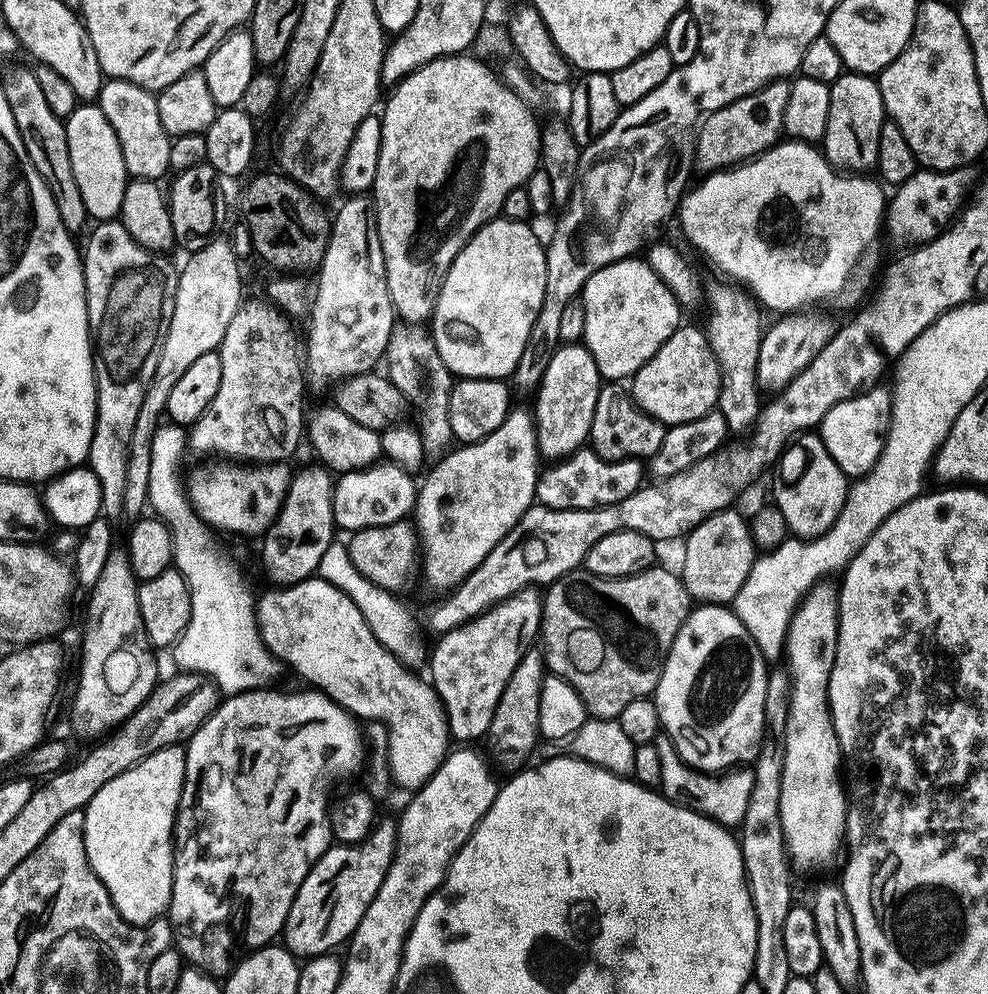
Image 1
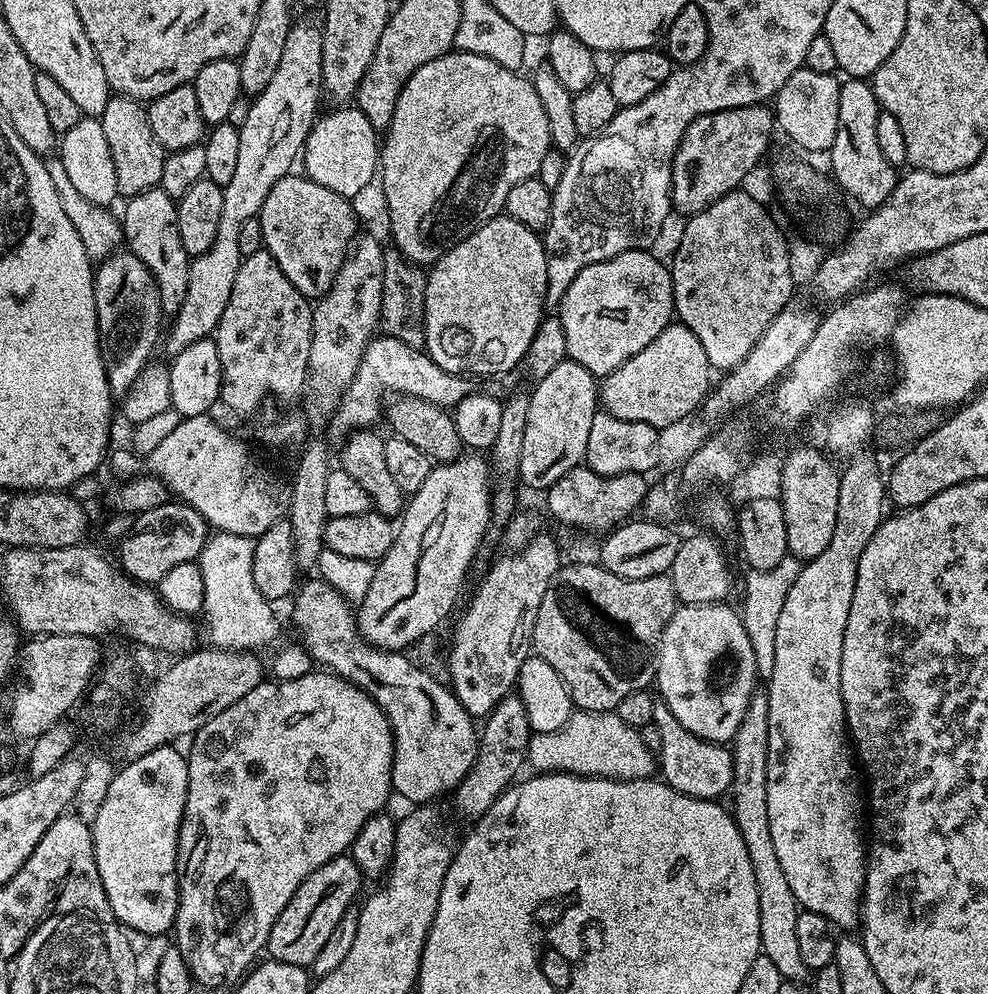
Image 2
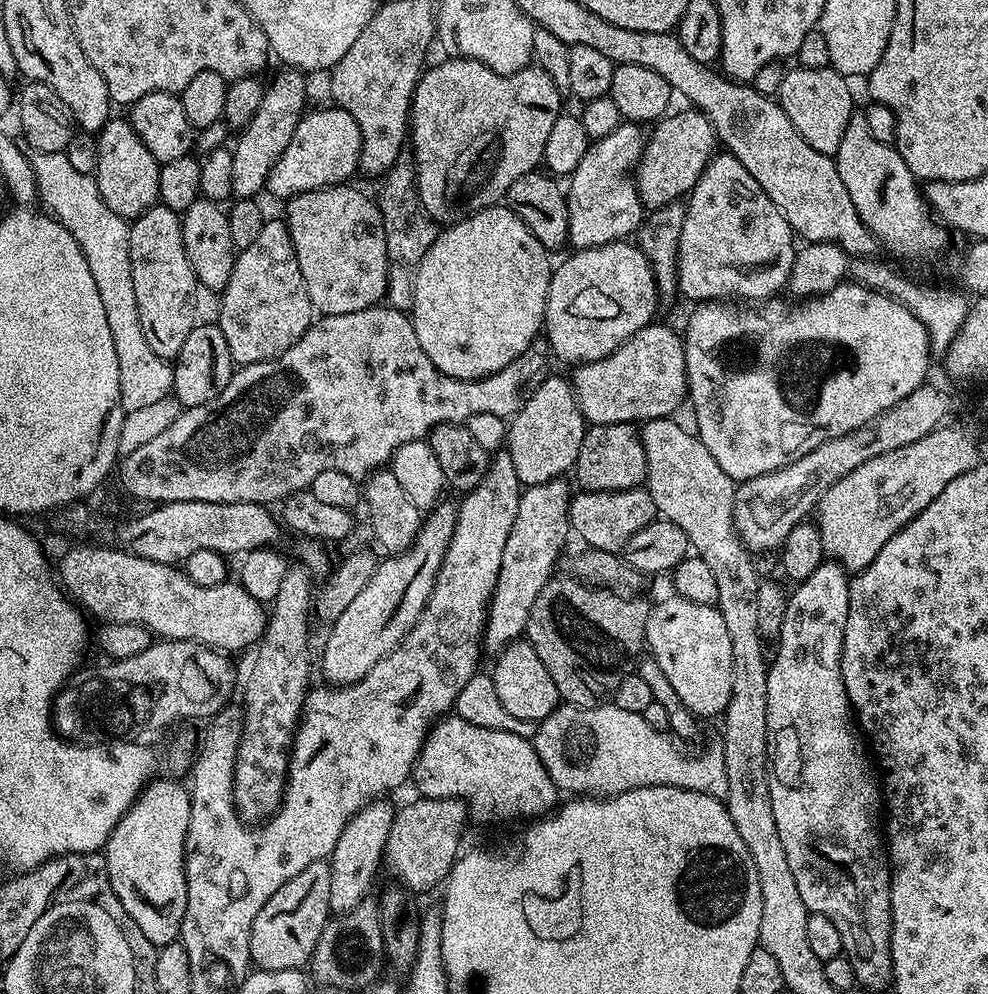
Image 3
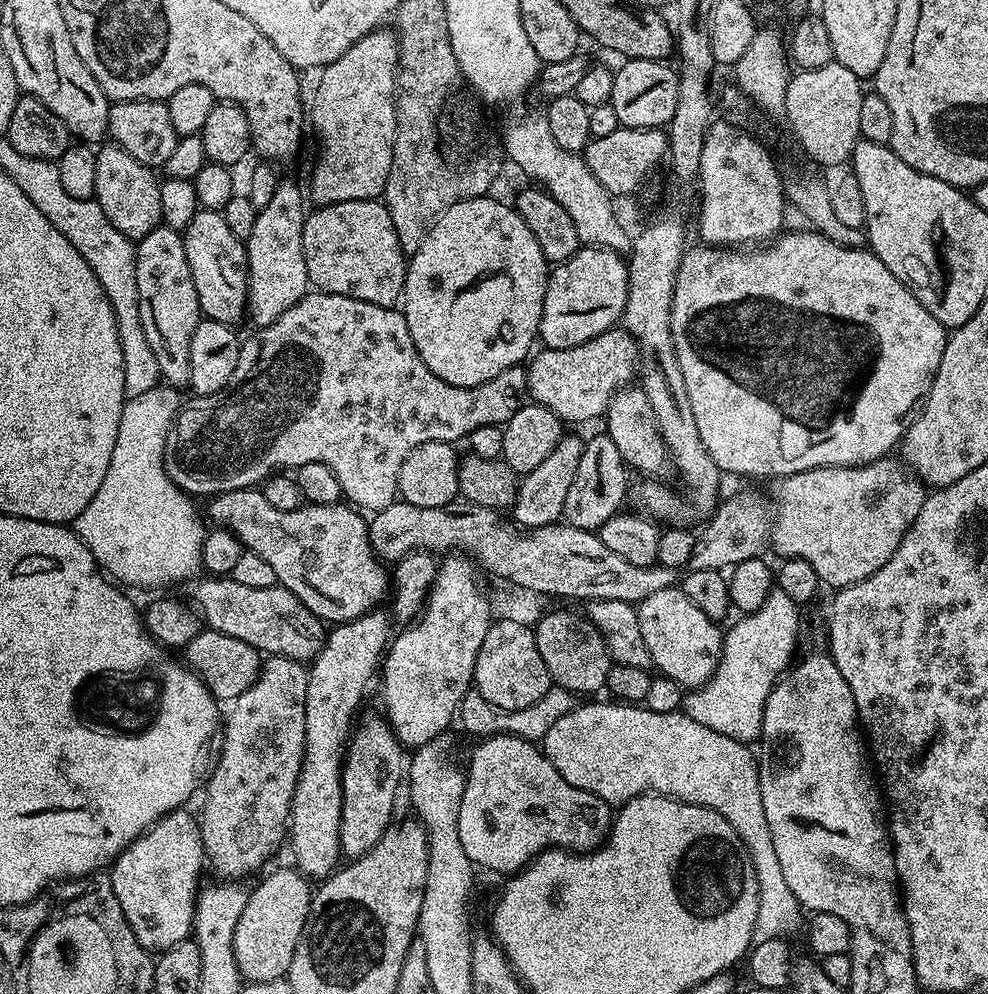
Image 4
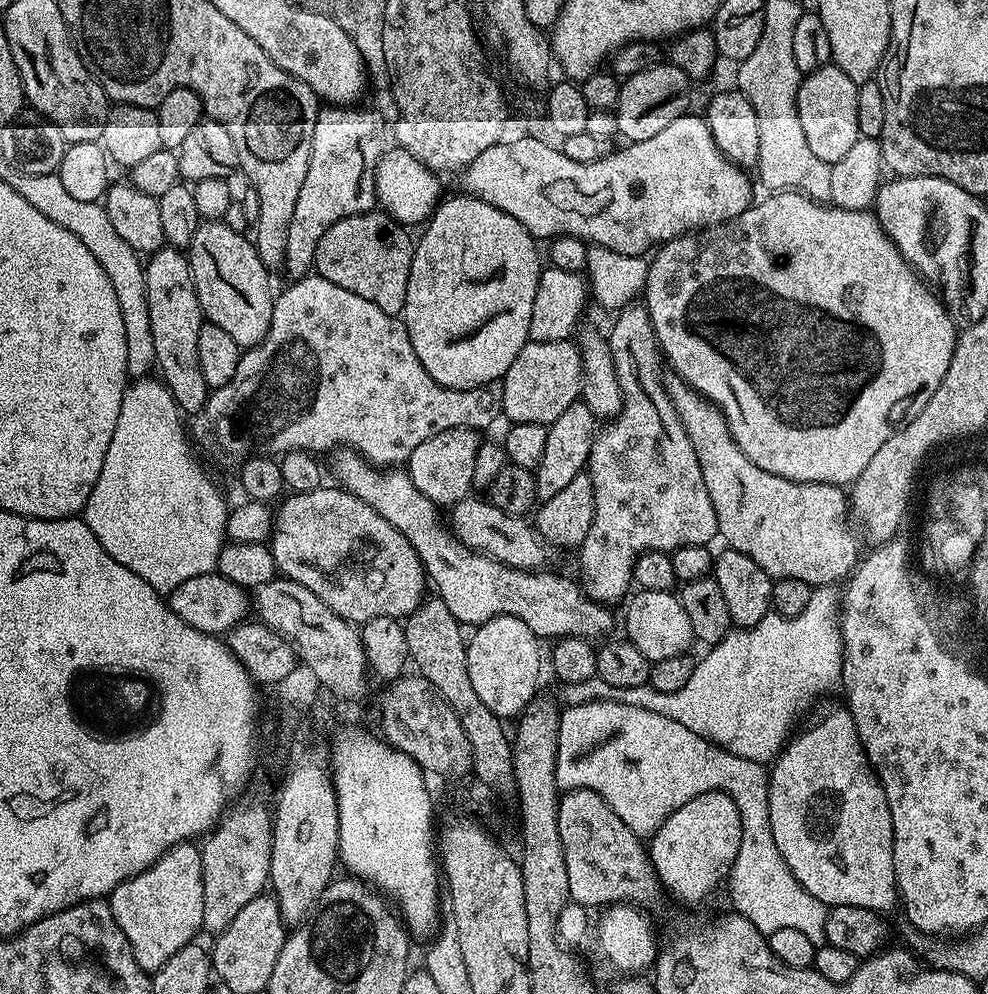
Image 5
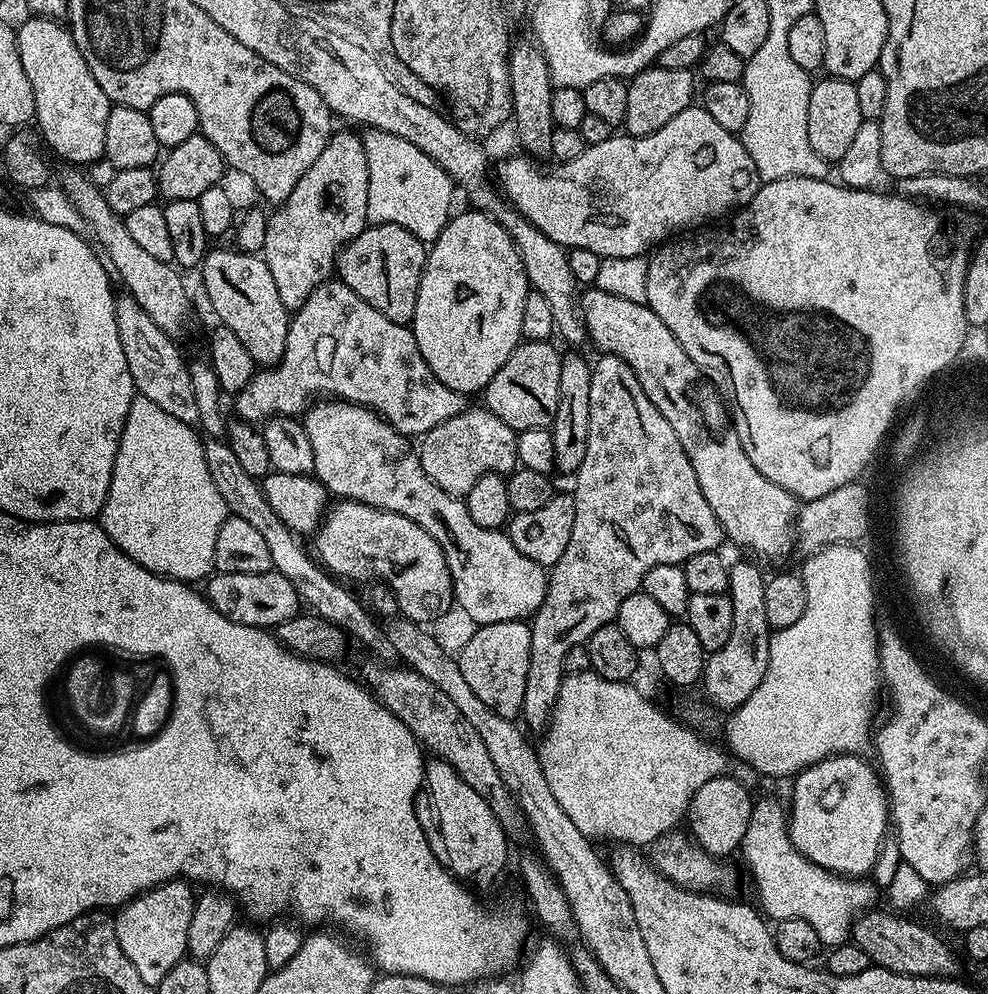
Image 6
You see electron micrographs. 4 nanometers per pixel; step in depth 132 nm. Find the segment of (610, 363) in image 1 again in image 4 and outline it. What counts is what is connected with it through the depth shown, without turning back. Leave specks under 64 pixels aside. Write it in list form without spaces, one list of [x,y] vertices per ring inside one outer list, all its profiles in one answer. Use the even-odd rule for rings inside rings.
[[[581,247],[566,262],[551,269],[542,306],[539,343],[544,348],[573,348],[617,327],[628,297],[625,257],[609,248]]]

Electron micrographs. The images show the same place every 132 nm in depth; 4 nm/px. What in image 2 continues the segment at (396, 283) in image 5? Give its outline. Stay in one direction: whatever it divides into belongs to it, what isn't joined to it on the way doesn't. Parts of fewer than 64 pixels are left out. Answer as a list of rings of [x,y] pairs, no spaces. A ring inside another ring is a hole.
[[[289,174],[274,182],[274,190],[270,190],[270,194],[266,194],[266,202],[262,202],[259,219],[263,247],[274,258],[274,262],[282,266],[282,274],[294,282],[296,289],[308,297],[309,301],[315,302],[330,290],[352,241],[358,235],[358,221],[351,199],[319,185],[304,174],[296,175]]]

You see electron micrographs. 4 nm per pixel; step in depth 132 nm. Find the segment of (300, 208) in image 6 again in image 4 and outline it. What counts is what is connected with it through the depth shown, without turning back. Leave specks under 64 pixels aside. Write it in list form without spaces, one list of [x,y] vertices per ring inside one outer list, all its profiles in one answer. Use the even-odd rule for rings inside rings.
[[[381,26],[376,31],[366,34],[358,42],[354,42],[354,46],[350,46],[350,50],[346,50],[346,54],[342,54],[342,58],[325,64],[319,73],[321,76],[320,81],[316,84],[316,93],[313,94],[312,100],[310,96],[310,128],[311,131],[313,128],[320,135],[321,148],[320,157],[316,160],[316,169],[312,172],[312,196],[310,192],[310,200],[313,205],[337,204],[351,200],[374,200],[384,195],[384,187],[388,181],[392,165],[392,151],[396,145],[396,70],[400,66],[399,39],[395,31],[388,29],[387,32],[386,29],[387,27]]]

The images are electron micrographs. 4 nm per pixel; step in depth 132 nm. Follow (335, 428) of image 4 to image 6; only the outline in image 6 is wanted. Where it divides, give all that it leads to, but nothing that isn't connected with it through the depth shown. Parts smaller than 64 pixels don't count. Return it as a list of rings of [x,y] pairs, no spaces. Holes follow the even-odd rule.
[[[339,278],[325,280],[313,290],[310,298],[306,298],[302,307],[291,313],[282,358],[274,365],[261,367],[250,383],[241,392],[235,393],[235,415],[249,422],[264,422],[273,416],[296,418],[313,403],[314,398],[323,397],[320,396],[323,392],[328,395],[325,397],[371,408],[383,416],[384,421],[396,432],[409,438],[423,437],[431,428],[464,411],[466,407],[465,393],[450,390],[438,382],[434,370],[426,366],[411,327],[390,322],[386,314],[378,314],[370,302],[358,298],[358,294],[354,294],[354,290],[350,290],[350,286],[346,286]]]

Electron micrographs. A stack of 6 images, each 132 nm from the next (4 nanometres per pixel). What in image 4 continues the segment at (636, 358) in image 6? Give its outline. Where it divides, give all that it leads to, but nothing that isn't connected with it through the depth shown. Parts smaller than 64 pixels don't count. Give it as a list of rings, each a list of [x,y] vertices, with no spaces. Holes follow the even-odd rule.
[[[885,458],[875,460],[869,464],[859,464],[853,468],[811,468],[805,472],[795,472],[789,476],[781,476],[775,481],[776,484],[772,488],[771,503],[774,505],[774,527],[771,529],[770,548],[771,551],[777,552],[777,557],[793,560],[794,558],[802,558],[806,562],[810,562],[810,566],[814,566],[814,574],[818,574],[821,585],[832,587],[832,590],[841,588],[849,588],[852,584],[862,582],[866,578],[870,578],[882,566],[886,566],[886,562],[890,562],[890,558],[894,554],[894,550],[898,550],[898,546],[904,541],[905,534],[908,533],[908,527],[914,522],[914,518],[918,516],[918,510],[922,510],[924,505],[924,497],[926,495],[925,485],[921,484],[915,476],[906,471],[905,465],[899,459]]]

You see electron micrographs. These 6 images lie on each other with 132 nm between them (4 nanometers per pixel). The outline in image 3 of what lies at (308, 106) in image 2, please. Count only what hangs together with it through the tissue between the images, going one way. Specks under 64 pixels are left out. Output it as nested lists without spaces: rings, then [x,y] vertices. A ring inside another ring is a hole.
[[[280,70],[276,77],[264,89],[262,106],[258,106],[258,114],[250,118],[248,125],[234,140],[232,157],[234,158],[234,186],[233,197],[237,200],[259,197],[259,192],[265,191],[270,170],[281,158],[286,146],[289,145],[297,130],[298,124],[305,116],[304,103],[308,100],[308,84],[305,73],[299,70]]]

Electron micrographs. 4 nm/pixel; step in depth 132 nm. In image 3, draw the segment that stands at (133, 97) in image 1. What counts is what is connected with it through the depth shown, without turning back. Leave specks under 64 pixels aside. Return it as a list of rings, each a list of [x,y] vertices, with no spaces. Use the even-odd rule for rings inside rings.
[[[110,118],[100,128],[96,136],[98,146],[98,162],[96,163],[95,178],[98,194],[102,194],[102,202],[114,210],[122,219],[129,222],[138,219],[143,212],[150,210],[160,199],[158,194],[158,174],[160,164],[142,146],[142,138],[134,134],[134,126],[127,118]]]

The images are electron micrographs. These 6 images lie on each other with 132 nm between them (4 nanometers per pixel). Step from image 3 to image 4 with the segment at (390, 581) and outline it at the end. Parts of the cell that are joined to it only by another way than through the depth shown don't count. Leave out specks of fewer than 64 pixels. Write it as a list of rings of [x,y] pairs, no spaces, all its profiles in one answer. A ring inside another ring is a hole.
[[[373,610],[367,612],[365,616],[359,616],[353,620],[348,620],[345,624],[335,625],[327,633],[324,641],[324,647],[320,649],[320,653],[316,655],[315,660],[311,661],[310,667],[308,668],[308,685],[306,686],[306,742],[304,743],[304,761],[300,767],[300,777],[298,778],[296,785],[294,786],[294,796],[292,798],[292,805],[288,811],[288,826],[286,829],[286,844],[292,847],[292,856],[295,867],[299,871],[303,872],[305,876],[309,878],[327,878],[332,875],[334,869],[337,867],[338,861],[341,859],[342,853],[340,850],[340,823],[342,822],[342,782],[340,781],[341,769],[342,769],[342,753],[346,748],[346,741],[349,739],[350,733],[354,728],[354,721],[352,719],[356,716],[356,711],[360,708],[360,703],[364,700],[364,691],[368,688],[368,683],[373,680],[378,672],[378,665],[381,663],[382,657],[385,655],[386,649],[390,644],[390,632],[388,636],[388,620],[390,624],[390,616],[387,611],[380,612],[381,610]]]

